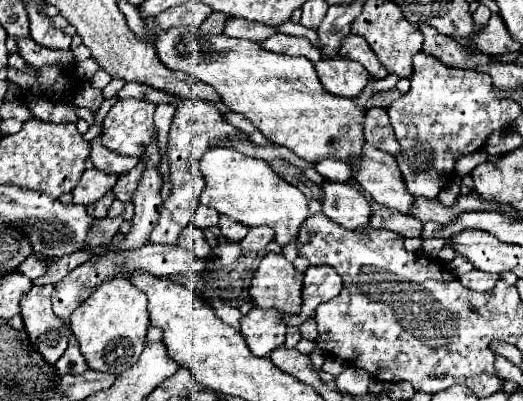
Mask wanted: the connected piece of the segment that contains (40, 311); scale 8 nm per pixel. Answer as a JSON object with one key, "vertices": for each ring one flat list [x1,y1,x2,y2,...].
{"vertices":[[53,285,31,287,31,291,21,297,19,307,31,345,49,365,55,365,55,361,67,349,69,329,51,311,51,291]]}

